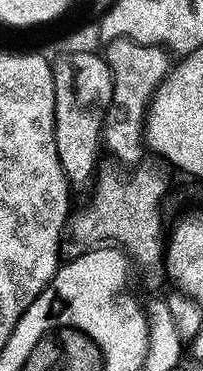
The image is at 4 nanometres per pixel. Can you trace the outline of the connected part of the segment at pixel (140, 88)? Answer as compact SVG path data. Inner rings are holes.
M127 37L106 43L103 55L113 75L113 97L105 115L105 128L101 132L103 148L118 160L114 160L118 165L139 164L147 152L145 116L149 113L149 103L157 87L171 71L171 56L160 44L143 45Z

